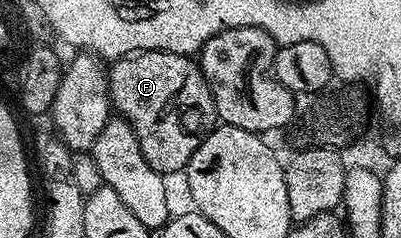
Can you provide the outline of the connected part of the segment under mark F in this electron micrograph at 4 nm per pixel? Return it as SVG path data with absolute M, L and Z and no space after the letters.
M144 50L117 59L111 66L108 77L113 109L132 124L144 160L164 176L185 171L192 152L219 121L201 65L188 54Z

